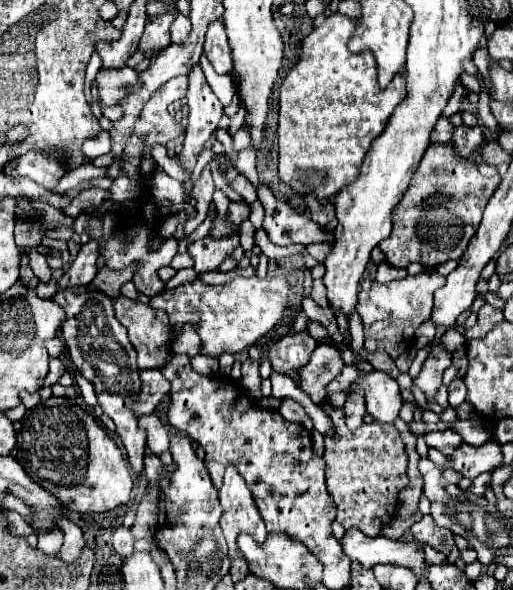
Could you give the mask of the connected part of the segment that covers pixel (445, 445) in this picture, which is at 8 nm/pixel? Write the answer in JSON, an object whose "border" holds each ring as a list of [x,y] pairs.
{"border":[[[446,429],[446,431],[426,433],[426,443],[428,443],[430,447],[436,447],[438,451],[442,451],[444,455],[452,455],[452,451],[454,451],[456,447],[460,447],[460,443],[464,443],[464,441],[462,441],[462,437],[460,437],[456,431]]]}

